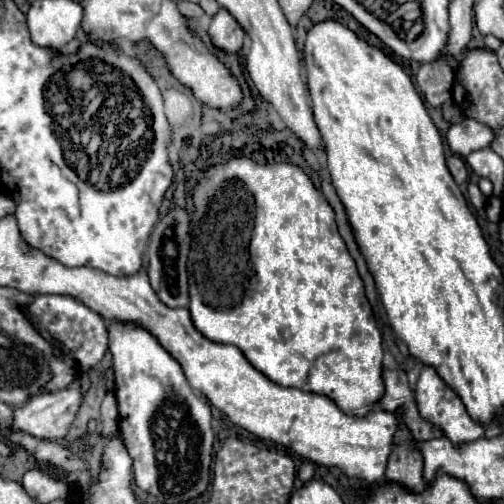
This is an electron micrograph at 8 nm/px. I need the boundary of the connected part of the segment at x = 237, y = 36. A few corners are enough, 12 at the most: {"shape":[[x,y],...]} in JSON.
{"shape":[[224,8],[212,18],[208,34],[226,54],[244,44],[244,30]]}

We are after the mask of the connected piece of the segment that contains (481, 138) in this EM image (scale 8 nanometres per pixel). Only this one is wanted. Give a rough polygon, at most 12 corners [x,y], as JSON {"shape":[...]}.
{"shape":[[472,118],[450,124],[450,150],[462,158],[490,146],[494,132]]}

